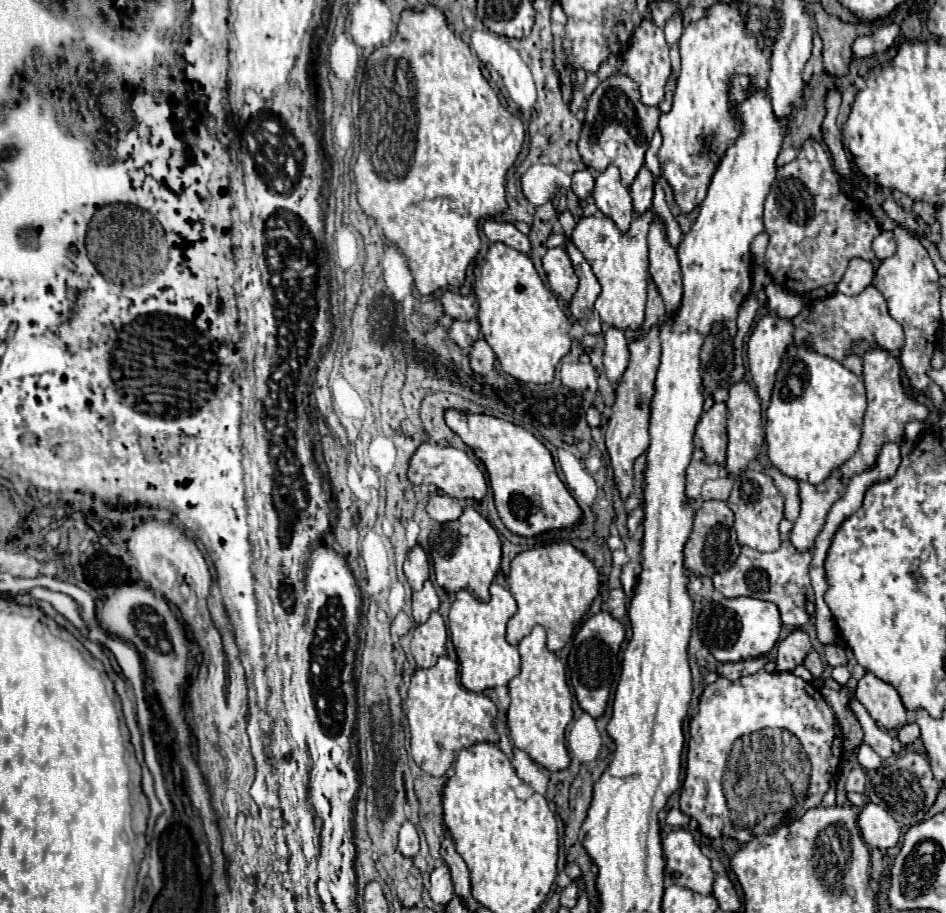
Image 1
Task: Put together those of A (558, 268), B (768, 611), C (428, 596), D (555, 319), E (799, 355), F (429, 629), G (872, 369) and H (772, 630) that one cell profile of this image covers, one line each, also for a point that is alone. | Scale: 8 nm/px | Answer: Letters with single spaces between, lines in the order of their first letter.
A
B H
C
D
E
F
G

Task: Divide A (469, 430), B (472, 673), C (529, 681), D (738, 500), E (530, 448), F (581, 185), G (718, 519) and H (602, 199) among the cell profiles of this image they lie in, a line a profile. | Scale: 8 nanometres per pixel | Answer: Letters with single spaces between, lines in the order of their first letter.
A E
B
C
D
F
G
H

